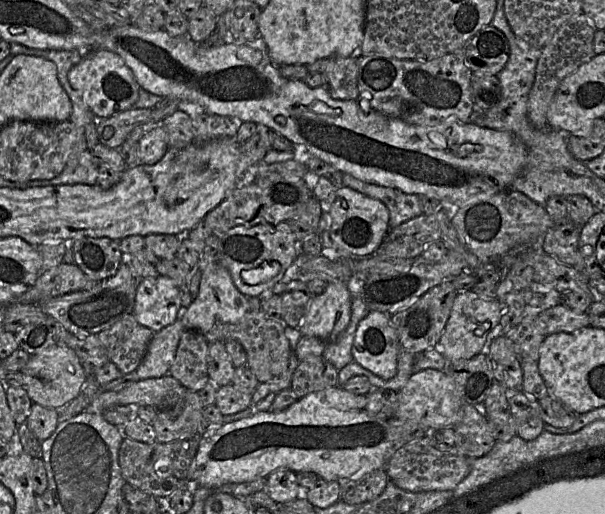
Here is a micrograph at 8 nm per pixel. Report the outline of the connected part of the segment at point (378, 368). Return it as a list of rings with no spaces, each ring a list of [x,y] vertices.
[[[372,311],[359,323],[352,345],[353,361],[382,379],[390,379],[397,372],[397,359],[400,350],[396,330],[392,326],[390,315]]]

